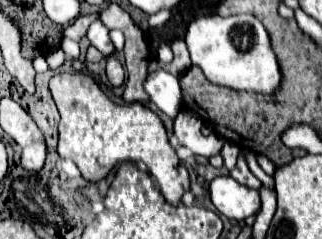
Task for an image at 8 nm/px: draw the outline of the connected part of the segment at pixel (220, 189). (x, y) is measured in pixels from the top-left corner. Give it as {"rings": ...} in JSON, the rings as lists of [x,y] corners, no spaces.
{"rings":[[[219,176],[209,186],[213,206],[229,220],[245,220],[255,216],[261,208],[259,192],[251,190],[231,176]]]}

